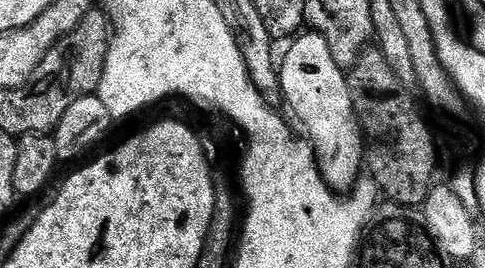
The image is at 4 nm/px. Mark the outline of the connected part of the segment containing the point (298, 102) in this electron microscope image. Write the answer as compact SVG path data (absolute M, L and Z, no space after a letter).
M304 31L290 44L291 49L284 56L282 53L278 65L282 99L287 99L296 118L307 127L305 136L315 150L323 180L340 194L350 193L365 168L365 132L355 113L355 99L351 97L348 77L333 54L329 54L329 42L325 42L320 32Z

